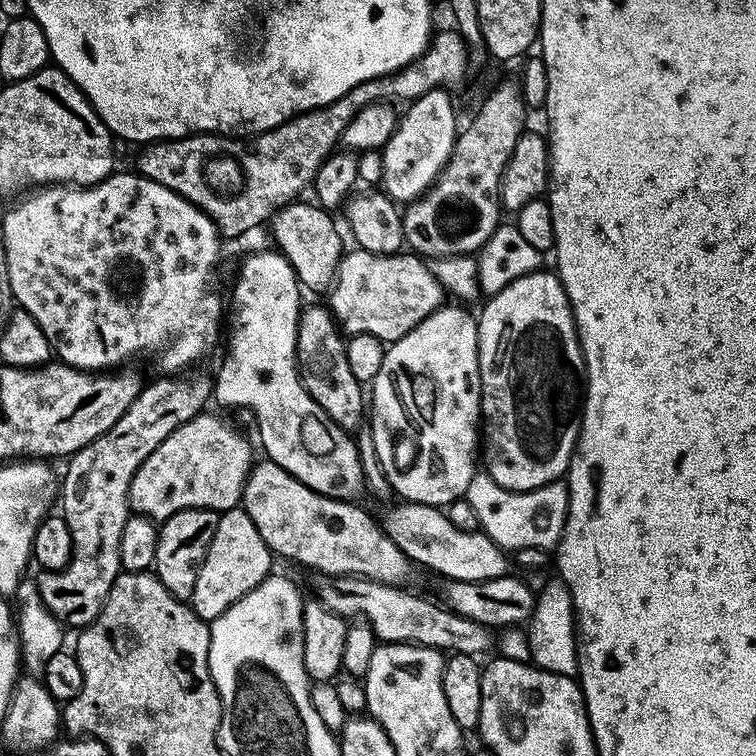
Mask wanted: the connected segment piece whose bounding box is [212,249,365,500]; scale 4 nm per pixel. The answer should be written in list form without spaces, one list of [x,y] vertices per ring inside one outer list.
[[[270,249],[250,255],[242,264],[238,282],[232,294],[235,310],[232,320],[233,332],[230,336],[228,354],[213,379],[213,399],[224,406],[238,406],[253,410],[260,434],[260,442],[265,457],[282,466],[292,476],[298,478],[316,493],[336,500],[349,500],[356,497],[364,486],[356,441],[310,397],[301,382],[296,360],[297,326],[300,321],[302,288],[296,272],[279,251]]]

